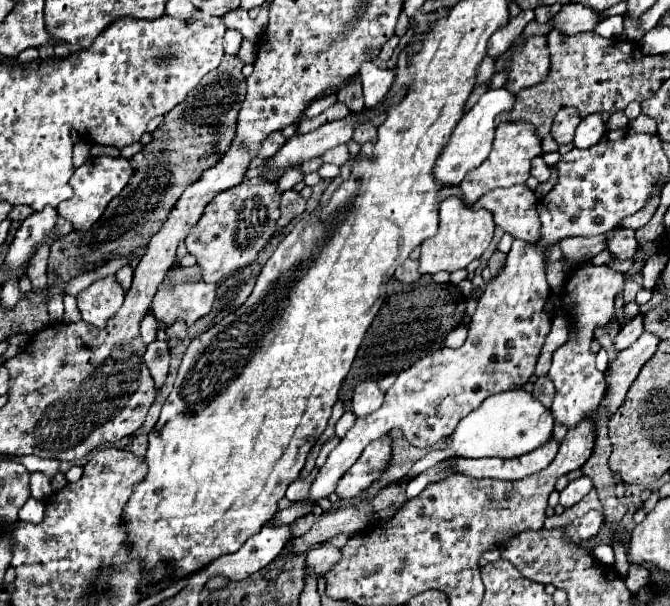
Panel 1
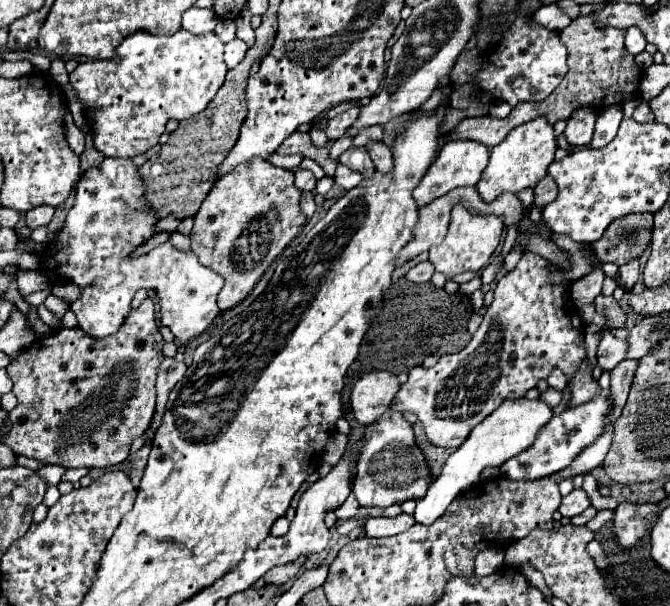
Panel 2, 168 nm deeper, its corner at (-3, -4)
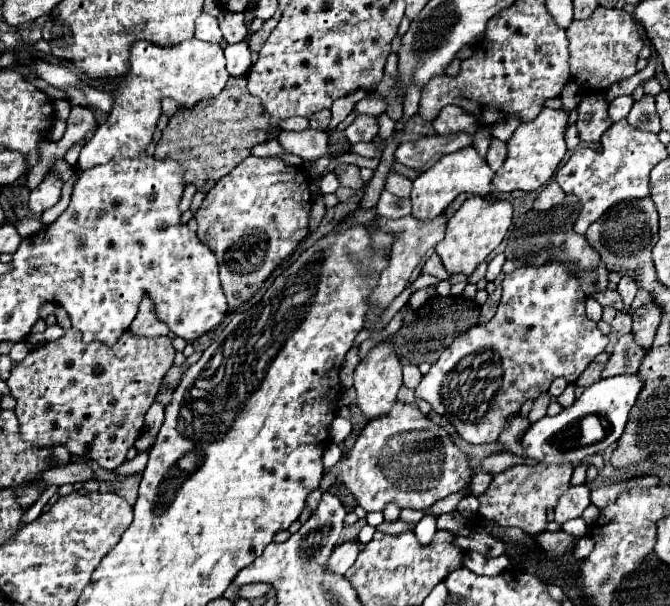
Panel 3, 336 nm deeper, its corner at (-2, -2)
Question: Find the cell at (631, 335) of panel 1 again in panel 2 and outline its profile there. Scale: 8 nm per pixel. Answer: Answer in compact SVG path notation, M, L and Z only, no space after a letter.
M605 329L597 349L597 361L601 371L613 371L615 365L619 365L619 361L623 359L625 359L625 339L617 339L609 329Z

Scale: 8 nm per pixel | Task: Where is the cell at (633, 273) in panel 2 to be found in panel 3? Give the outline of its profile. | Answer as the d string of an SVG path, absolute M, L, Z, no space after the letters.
M622 277L620 283L618 283L618 293L622 295L624 299L624 311L628 311L634 295L636 295L636 279L632 277Z

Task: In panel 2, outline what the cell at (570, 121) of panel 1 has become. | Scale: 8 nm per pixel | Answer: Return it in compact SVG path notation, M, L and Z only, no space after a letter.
M581 107L571 113L565 129L565 137L571 147L585 147L591 143L595 131L595 119L597 109L593 107Z

